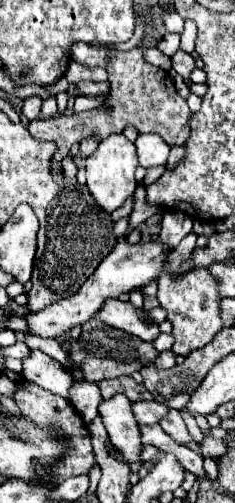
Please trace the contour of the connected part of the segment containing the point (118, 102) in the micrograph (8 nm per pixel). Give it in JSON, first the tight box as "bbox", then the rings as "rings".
{"bbox":[28,47,192,175],"rings":[[[142,47],[132,51],[114,51],[106,63],[110,77],[110,95],[106,105],[92,111],[82,111],[74,115],[56,115],[50,119],[30,121],[28,131],[34,139],[54,141],[58,145],[56,161],[52,161],[52,171],[58,175],[62,171],[60,163],[68,155],[70,147],[90,135],[96,135],[98,141],[108,137],[108,133],[122,133],[124,127],[134,125],[140,133],[158,133],[170,147],[186,145],[188,141],[188,117],[192,115],[186,101],[176,93],[174,81],[170,75],[154,65],[148,65],[142,59]]]}

